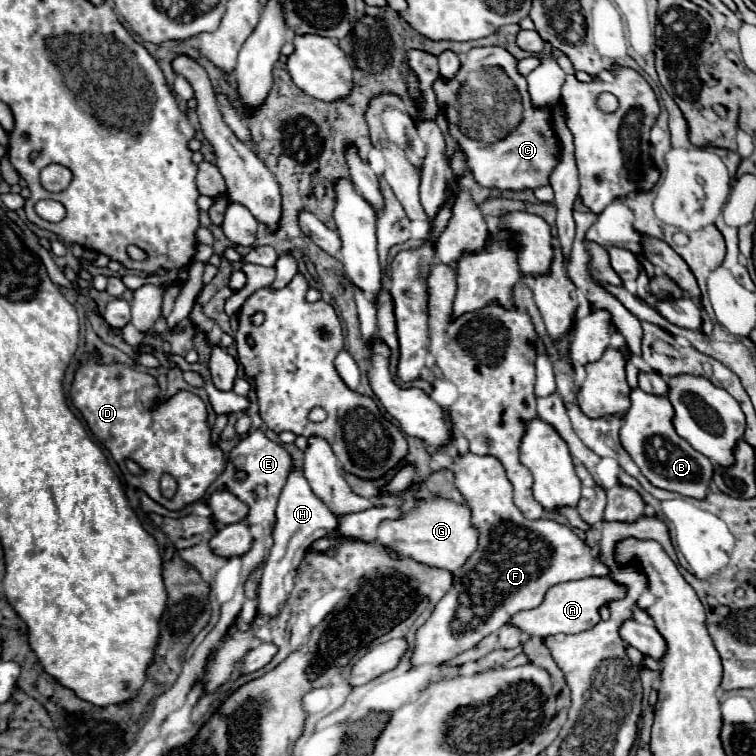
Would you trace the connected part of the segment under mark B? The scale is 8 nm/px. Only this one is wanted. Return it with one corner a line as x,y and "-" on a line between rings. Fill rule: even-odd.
635,388
631,394
631,408
623,416
623,426
619,432
621,444
653,486
677,492
681,496
705,498
713,480
713,464
707,456
697,452
687,440
677,434
673,418
675,410
669,398
653,396
643,392
641,388

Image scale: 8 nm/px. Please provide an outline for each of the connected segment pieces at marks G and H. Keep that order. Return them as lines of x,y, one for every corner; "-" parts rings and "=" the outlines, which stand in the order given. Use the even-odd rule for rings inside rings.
439,496
415,500
415,506
399,520
389,522
397,530
397,552
437,568
455,572
477,550
479,530
471,524
471,510
467,504
457,504
=
299,468
291,470
287,484
281,492
275,516
277,516
277,522
273,526
273,546
269,550
267,560
263,562
263,578
261,578
261,584
259,584
259,614
263,618
277,616
279,608
285,604
285,600
287,600
285,576
295,570
293,562
295,562
295,554
301,552
301,546
307,546
307,550
309,550
309,546
317,540
317,538
311,538
311,536
315,536
321,530
331,532
337,526
333,512
327,508
325,502
321,502
313,494
311,486
307,484
307,480
305,480
305,476

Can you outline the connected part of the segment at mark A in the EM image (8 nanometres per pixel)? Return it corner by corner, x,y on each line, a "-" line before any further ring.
607,576
569,580
569,582
549,588
541,606
515,614
511,618
511,624
519,626
523,632
527,632
531,636
541,636
541,638
547,638
553,634
579,634
583,630
593,628
601,620
601,616
599,616
601,606
605,606
613,600
625,598
625,592
627,592
625,584
619,584

